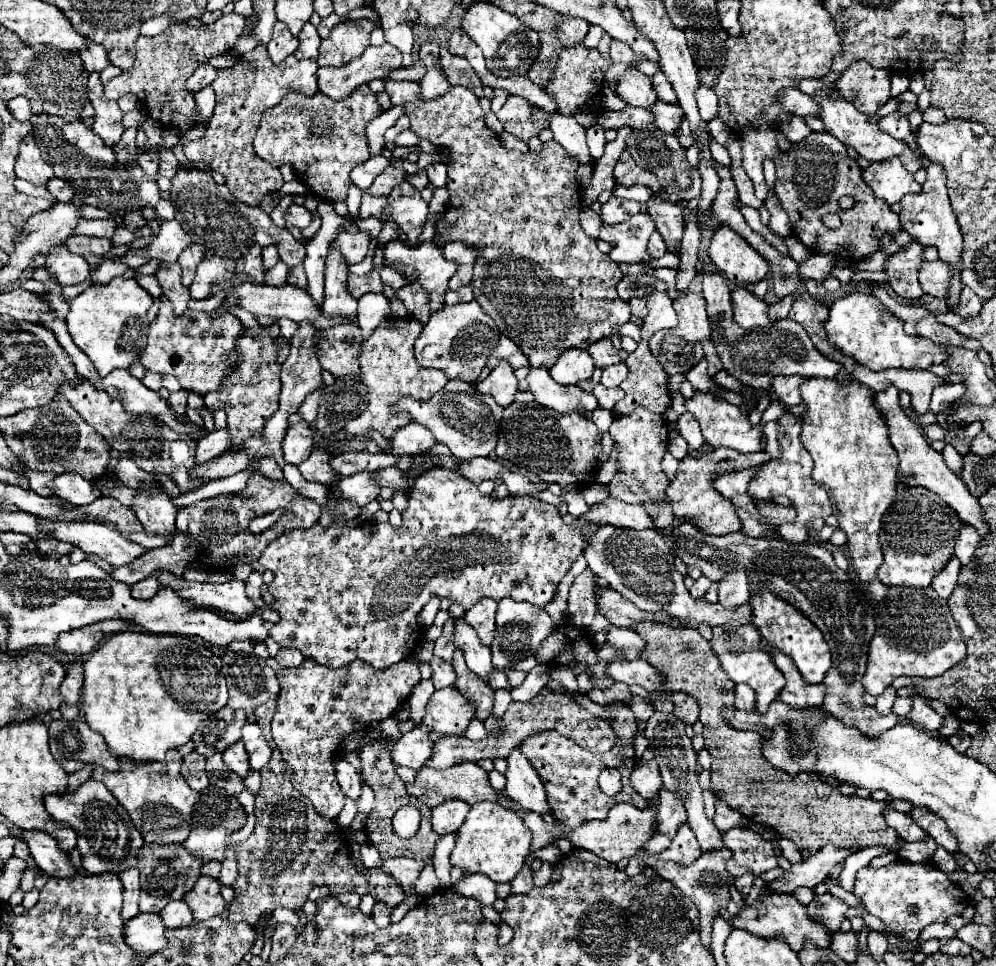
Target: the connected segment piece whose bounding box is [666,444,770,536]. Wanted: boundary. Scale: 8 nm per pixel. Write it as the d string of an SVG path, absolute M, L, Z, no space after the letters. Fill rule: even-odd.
M704 444L700 448L700 456L684 456L680 460L678 472L674 476L674 480L670 482L666 496L672 502L672 512L676 518L688 518L694 516L696 518L696 526L702 528L706 534L714 534L714 536L722 536L722 534L730 534L730 532L740 532L742 524L740 518L736 514L734 504L730 504L728 498L722 498L722 494L718 494L718 490L712 486L714 478L718 478L718 474L726 474L726 472L738 472L762 462L768 462L770 454L762 452L762 454L738 454L734 450L728 448L710 448L708 444Z

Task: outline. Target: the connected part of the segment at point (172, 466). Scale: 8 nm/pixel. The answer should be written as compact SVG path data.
M78 378L76 384L72 386L70 382L64 382L58 390L70 404L72 408L98 432L102 434L112 448L116 448L124 458L130 458L142 468L144 472L152 474L166 474L170 476L182 494L192 492L200 488L204 482L190 478L190 472L196 466L196 440L192 440L186 434L174 432L166 422L162 422L154 414L132 414L122 408L120 398L110 398L108 392L96 390L92 382L86 382L86 378Z

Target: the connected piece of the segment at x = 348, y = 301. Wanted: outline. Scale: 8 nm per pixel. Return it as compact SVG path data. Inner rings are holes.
M330 248L328 258L326 258L326 292L324 292L324 302L322 310L330 316L356 316L356 306L358 300L350 296L346 284L348 284L348 262L344 260L342 252L338 248Z

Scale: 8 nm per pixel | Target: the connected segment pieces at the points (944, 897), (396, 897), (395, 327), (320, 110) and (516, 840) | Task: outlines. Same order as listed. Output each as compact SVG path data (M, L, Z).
M896 860L884 868L866 866L856 874L854 894L862 898L866 910L872 916L878 916L886 930L900 934L918 948L920 932L932 922L944 922L948 916L960 916L966 908L966 892L958 888L948 876L934 864L912 864Z
M272 750L270 762L260 770L262 776L262 788L256 794L256 828L252 836L238 846L236 858L238 858L238 880L232 886L234 888L234 902L230 906L230 918L232 922L246 922L250 926L258 926L262 912L272 912L278 906L284 908L300 908L308 900L308 892L316 886L328 886L330 894L338 896L344 892L350 892L350 886L356 894L372 894L376 900L390 902L390 906L398 906L402 900L402 888L394 878L384 874L380 868L364 870L364 874L356 872L354 862L350 858L350 848L344 836L344 828L338 828L338 844L336 844L336 824L332 820L322 818L314 806L310 806L308 798L302 798L298 790L292 786L292 770L286 762L282 762L282 754L276 754L280 750Z
M410 316L406 318L388 318L384 320L370 338L362 344L360 354L360 366L362 366L362 384L368 388L368 402L366 410L358 420L349 420L345 430L352 436L362 436L370 428L378 430L384 438L390 438L390 434L402 426L406 426L406 418L402 414L390 416L390 406L396 402L402 394L410 394L418 400L432 398L430 394L436 394L444 386L444 374L440 370L422 370L414 362L414 342L418 340L418 334L422 332L422 324Z
M360 86L342 102L334 102L320 92L314 96L288 92L280 106L266 110L262 116L254 150L274 166L290 164L296 170L296 178L308 184L310 192L322 200L346 200L346 192L352 184L352 168L370 158L366 124L378 114L382 114L382 108L376 104L376 94L368 86Z
M478 802L470 808L462 830L456 832L456 848L450 854L450 862L466 874L480 872L494 882L510 882L524 866L526 856L530 854L530 842L532 832L514 810L508 810L498 802Z

